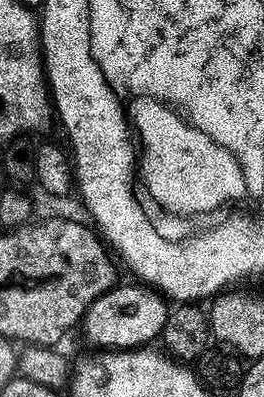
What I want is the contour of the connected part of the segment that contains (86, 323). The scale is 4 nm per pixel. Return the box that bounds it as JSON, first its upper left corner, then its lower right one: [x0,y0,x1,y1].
[80,285,170,349]

